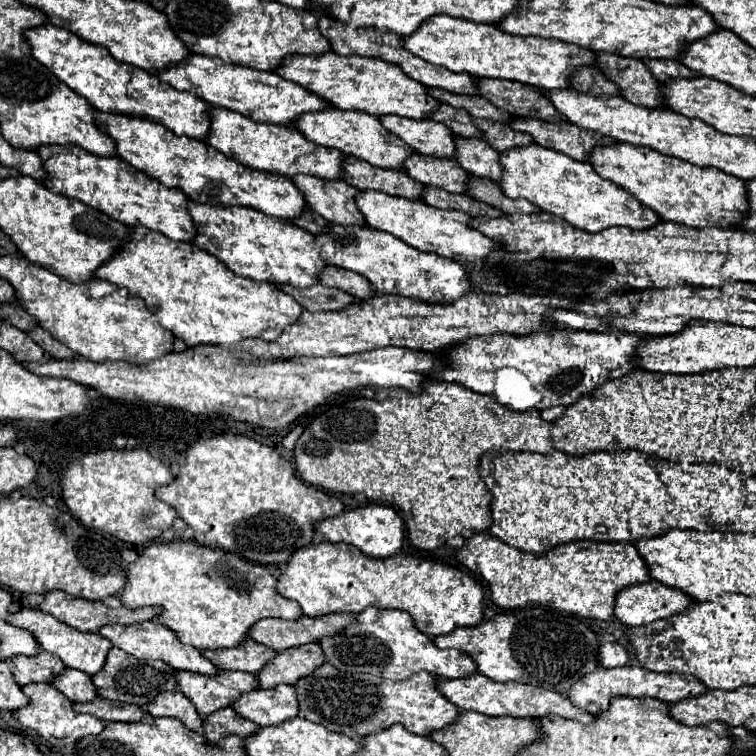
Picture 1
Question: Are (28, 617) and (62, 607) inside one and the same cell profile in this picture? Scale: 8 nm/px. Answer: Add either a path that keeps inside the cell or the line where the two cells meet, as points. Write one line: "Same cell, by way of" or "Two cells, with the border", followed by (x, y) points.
Two cells, with the border (38, 607), (44, 613), (52, 614), (57, 620), (60, 620), (63, 624), (68, 624), (71, 628), (76, 628), (83, 632), (98, 633)

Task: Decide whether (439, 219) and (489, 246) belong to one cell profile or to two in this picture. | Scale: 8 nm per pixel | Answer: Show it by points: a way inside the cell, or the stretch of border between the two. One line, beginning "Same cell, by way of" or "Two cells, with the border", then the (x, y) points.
Same cell, by way of (440, 228), (464, 233)

